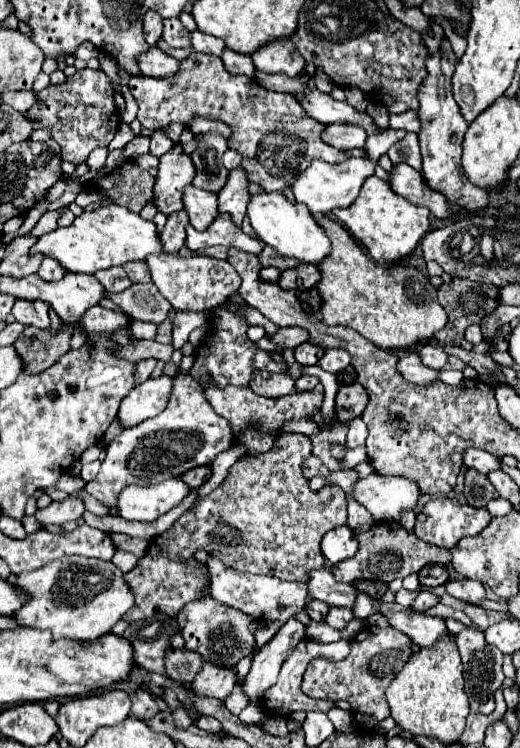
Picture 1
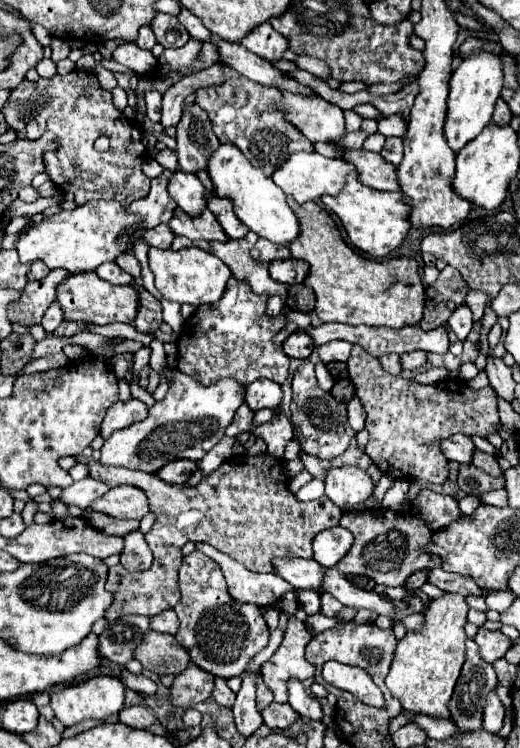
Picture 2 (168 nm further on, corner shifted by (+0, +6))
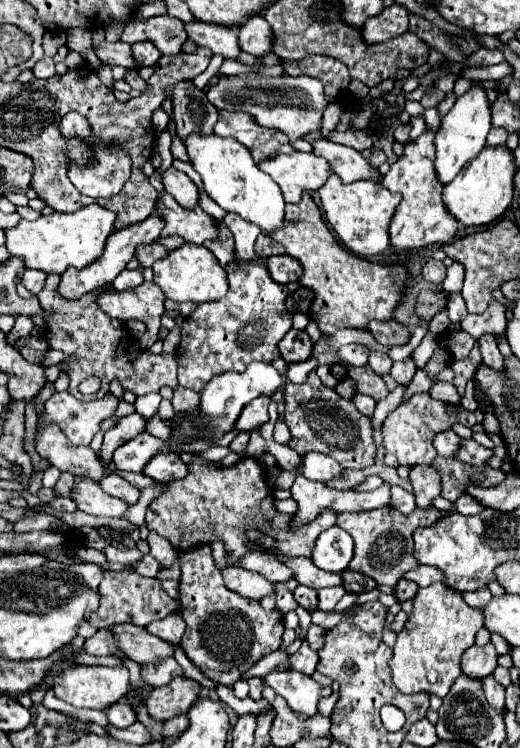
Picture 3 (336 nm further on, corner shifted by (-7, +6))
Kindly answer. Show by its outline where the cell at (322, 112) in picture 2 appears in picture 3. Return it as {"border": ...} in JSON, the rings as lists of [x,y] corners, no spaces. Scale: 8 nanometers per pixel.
{"border":[[[235,74],[219,76],[217,82],[207,90],[209,102],[217,110],[239,110],[249,112],[257,124],[263,128],[273,128],[285,132],[289,140],[299,140],[311,130],[321,128],[321,114],[327,108],[323,86],[311,76],[259,76],[259,74]]]}

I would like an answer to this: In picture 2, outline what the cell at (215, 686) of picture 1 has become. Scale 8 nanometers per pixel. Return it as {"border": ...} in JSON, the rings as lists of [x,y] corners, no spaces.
{"border":[[[190,664],[184,672],[174,678],[172,684],[172,704],[182,708],[192,708],[198,702],[204,702],[214,690],[214,676],[206,670]]]}

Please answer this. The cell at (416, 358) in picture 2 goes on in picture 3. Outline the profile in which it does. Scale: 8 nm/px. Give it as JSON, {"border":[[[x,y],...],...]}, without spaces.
{"border":[[[407,358],[407,360],[403,360],[403,362],[395,362],[389,374],[391,374],[391,378],[393,378],[397,384],[407,384],[407,382],[413,378],[413,374],[415,374],[415,364],[413,364],[411,358]]]}

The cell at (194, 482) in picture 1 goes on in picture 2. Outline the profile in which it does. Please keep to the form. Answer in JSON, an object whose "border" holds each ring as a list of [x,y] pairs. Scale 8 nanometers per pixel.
{"border":[[[174,460],[158,470],[158,478],[162,478],[168,484],[182,484],[190,474],[198,470],[198,462],[194,460]]]}

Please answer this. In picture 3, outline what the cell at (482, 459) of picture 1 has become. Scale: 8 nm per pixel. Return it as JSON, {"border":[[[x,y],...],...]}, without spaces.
{"border":[[[445,430],[445,432],[439,432],[437,436],[433,436],[433,446],[435,446],[435,450],[437,450],[439,456],[453,458],[453,454],[459,448],[459,440],[461,438],[453,430]]]}

